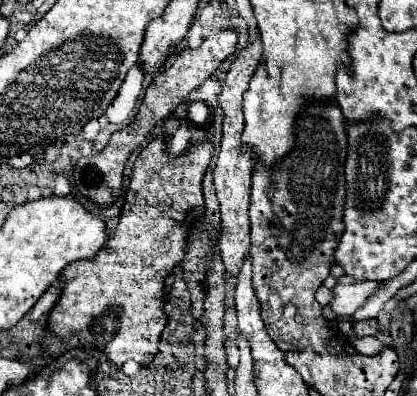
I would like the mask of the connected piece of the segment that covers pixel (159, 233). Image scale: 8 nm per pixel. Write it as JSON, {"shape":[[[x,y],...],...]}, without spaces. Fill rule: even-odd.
{"shape":[[[163,137],[153,139],[139,153],[129,177],[129,191],[125,195],[119,225],[113,237],[109,237],[107,245],[91,261],[69,263],[69,267],[65,267],[59,275],[59,283],[63,283],[63,289],[59,291],[59,299],[49,313],[47,331],[51,335],[63,341],[69,337],[79,337],[87,343],[93,343],[93,349],[99,349],[117,369],[121,369],[129,359],[137,361],[141,367],[151,364],[158,351],[161,331],[167,323],[167,315],[163,311],[163,279],[171,273],[175,265],[181,263],[185,255],[185,237],[191,221],[203,215],[205,205],[201,193],[201,179],[207,171],[209,159],[209,141],[195,147],[187,155],[171,157],[165,151]]]}

